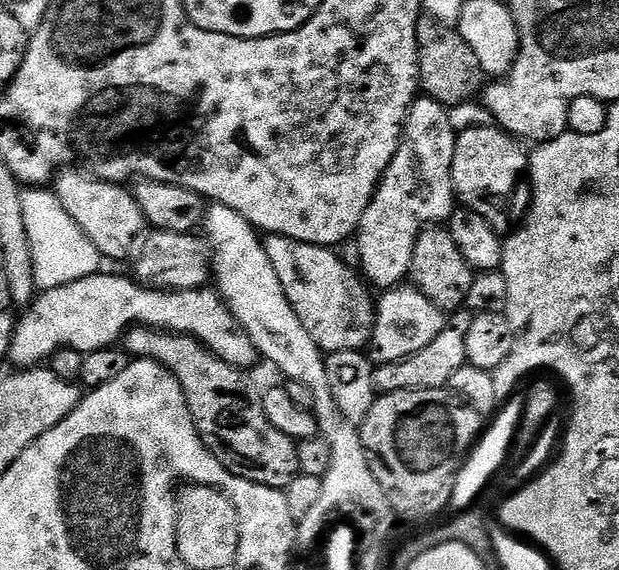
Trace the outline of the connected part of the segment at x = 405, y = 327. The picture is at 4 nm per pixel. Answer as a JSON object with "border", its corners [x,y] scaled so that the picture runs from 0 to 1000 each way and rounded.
{"border":[[[651,498],[625,507],[606,539],[604,570],[595,602],[595,626],[607,642],[648,635],[691,607],[722,574],[719,549],[704,540],[667,500]]]}

